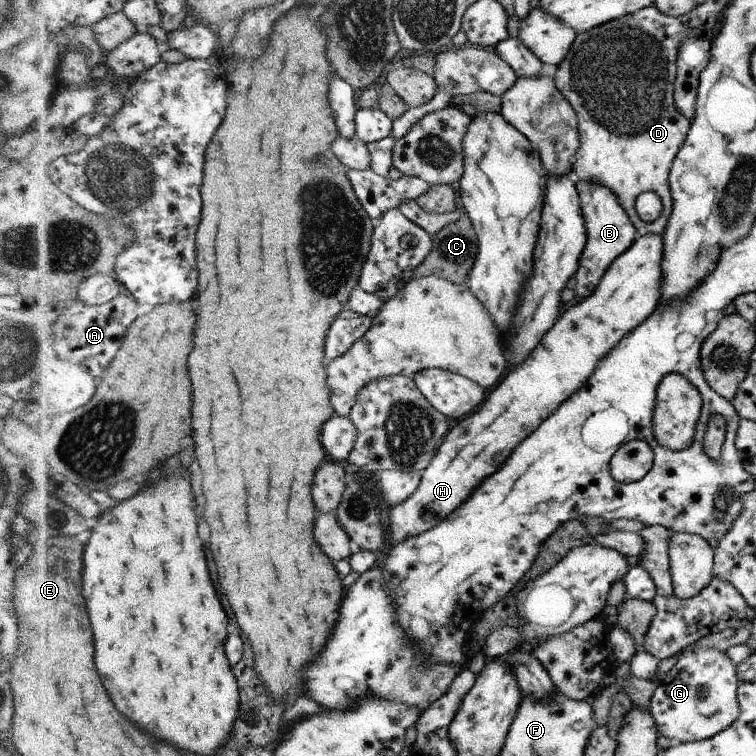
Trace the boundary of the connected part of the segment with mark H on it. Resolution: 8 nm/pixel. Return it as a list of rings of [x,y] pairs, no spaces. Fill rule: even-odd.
[[[641,235],[633,242],[633,245],[621,254],[602,277],[596,292],[592,296],[575,300],[567,305],[561,314],[560,320],[546,333],[546,342],[534,350],[534,358],[530,362],[522,362],[522,366],[516,366],[498,390],[494,389],[482,407],[470,414],[466,420],[458,422],[454,430],[450,430],[449,436],[442,443],[433,464],[421,473],[418,488],[404,502],[390,509],[389,520],[391,534],[388,543],[392,546],[401,545],[409,538],[417,537],[441,525],[444,518],[448,518],[458,506],[470,496],[470,492],[490,474],[494,474],[504,460],[510,456],[512,448],[520,444],[530,432],[534,432],[570,394],[574,394],[584,382],[597,372],[598,365],[619,343],[625,340],[640,322],[644,322],[652,310],[661,303],[662,278],[664,277],[664,239],[662,235]]]

